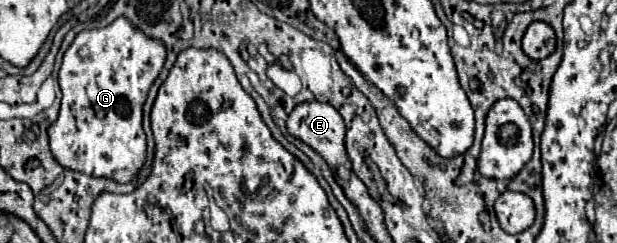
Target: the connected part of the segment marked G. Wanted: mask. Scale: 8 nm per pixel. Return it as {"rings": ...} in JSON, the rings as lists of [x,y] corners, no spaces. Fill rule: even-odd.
{"rings":[[[116,18],[110,26],[80,32],[64,52],[64,62],[58,72],[62,90],[62,106],[58,120],[48,128],[52,156],[70,170],[88,176],[110,178],[118,184],[130,184],[140,174],[146,162],[146,134],[142,130],[142,106],[152,82],[164,66],[166,50],[158,40],[148,40],[126,18]]]}

